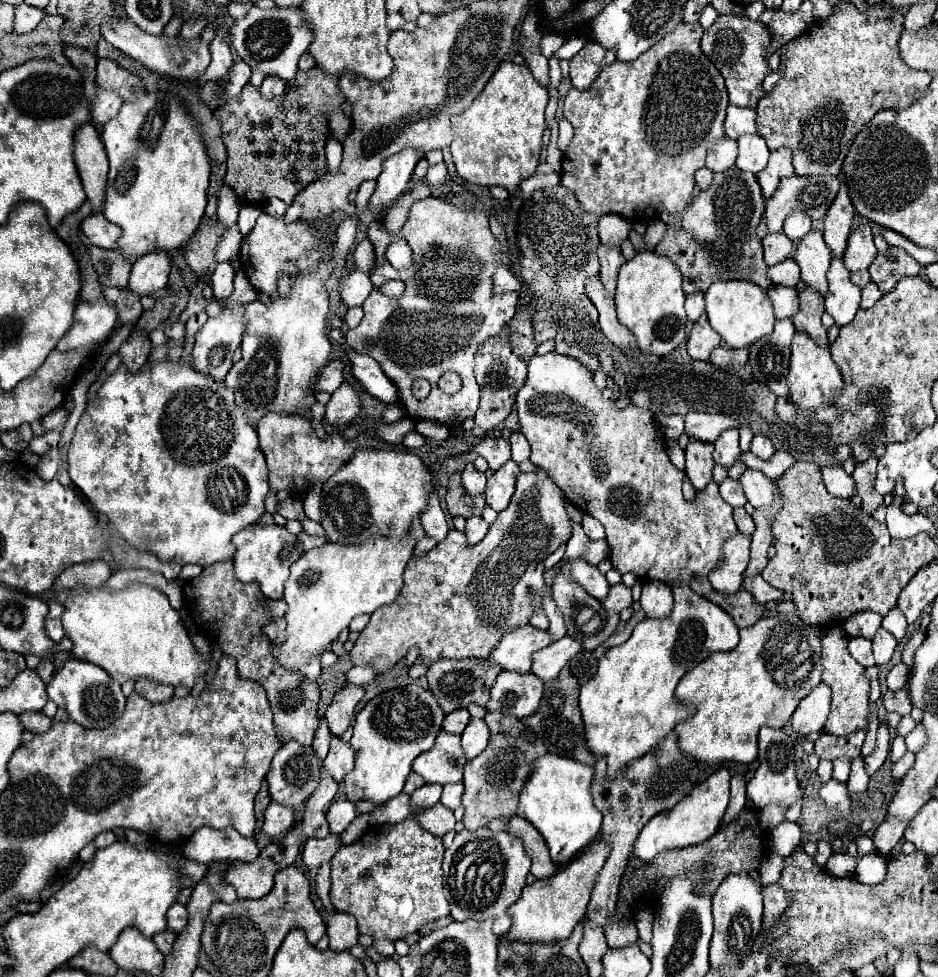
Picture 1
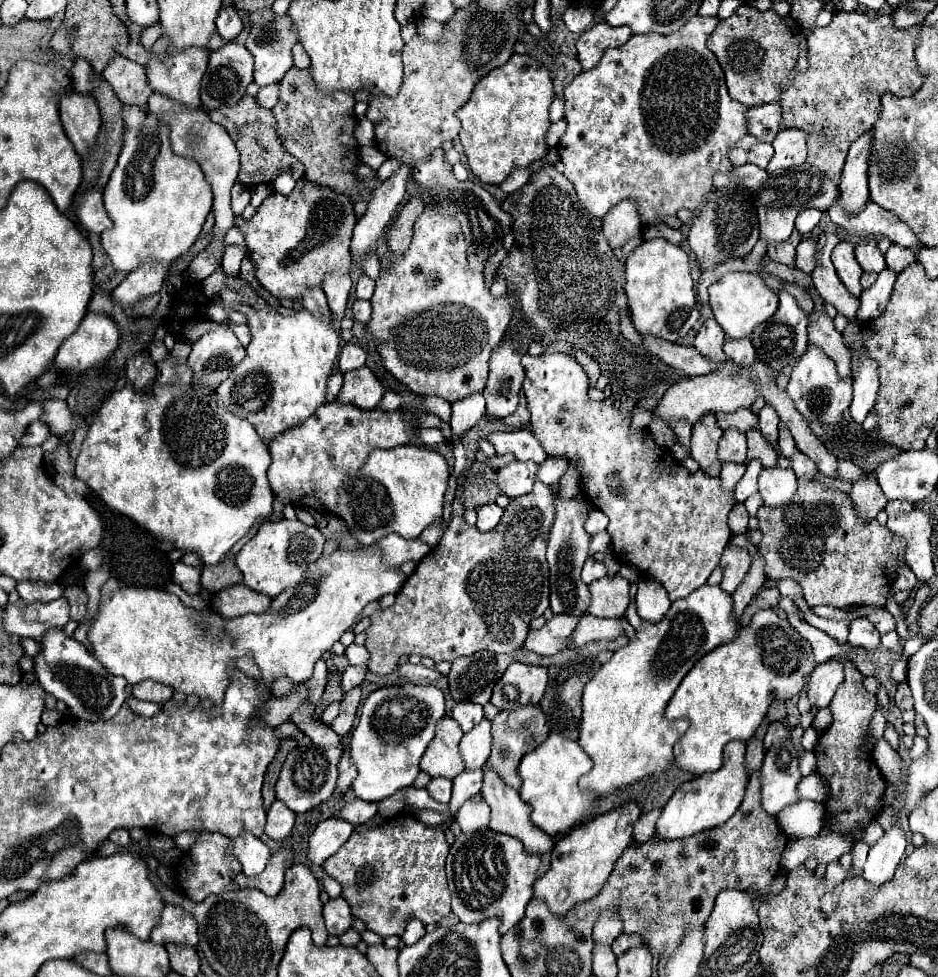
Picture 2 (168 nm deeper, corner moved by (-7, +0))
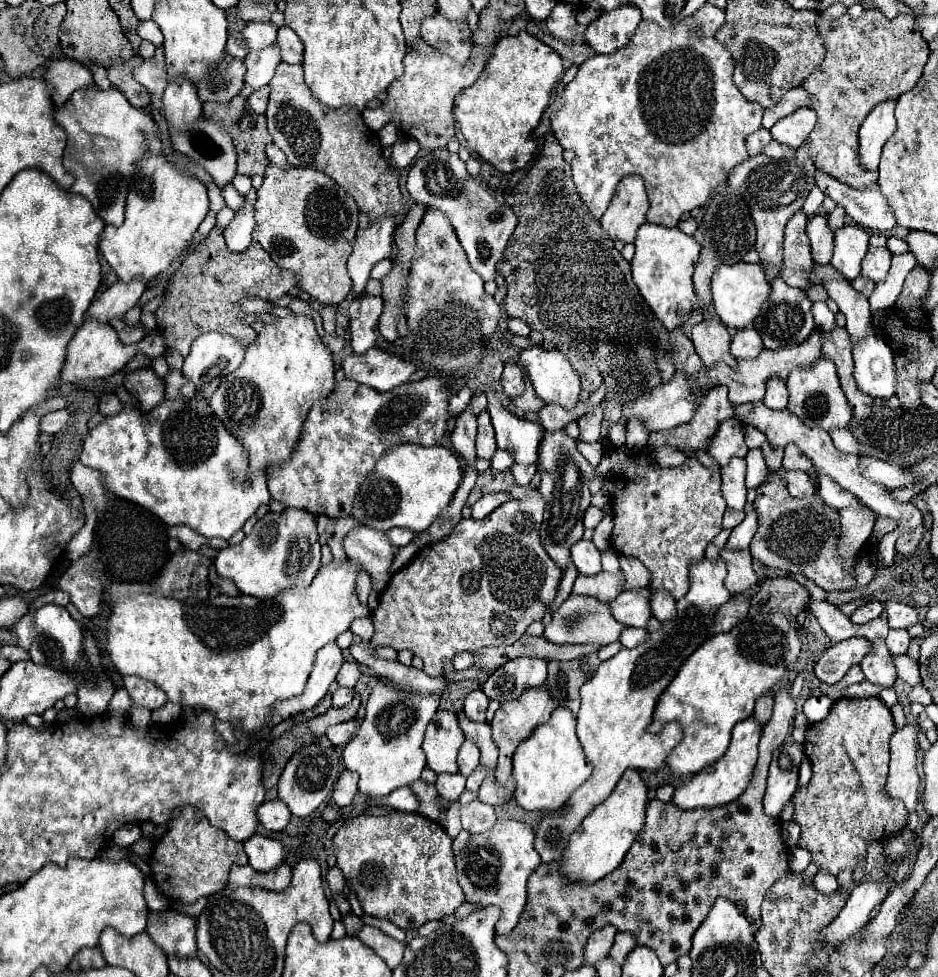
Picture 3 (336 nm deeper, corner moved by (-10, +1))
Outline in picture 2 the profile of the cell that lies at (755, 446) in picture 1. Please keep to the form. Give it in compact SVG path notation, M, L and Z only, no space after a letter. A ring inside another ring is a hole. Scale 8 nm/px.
M769 404L763 406L759 410L759 430L765 436L765 440L771 444L777 440L777 426L779 426L779 416L777 416L775 408Z

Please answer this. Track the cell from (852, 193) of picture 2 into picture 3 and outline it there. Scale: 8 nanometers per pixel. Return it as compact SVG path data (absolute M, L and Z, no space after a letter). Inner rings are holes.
M884 101L872 113L864 119L860 125L860 145L858 155L862 169L876 171L880 163L880 151L884 143L892 137L896 131L896 119L894 119L894 101Z

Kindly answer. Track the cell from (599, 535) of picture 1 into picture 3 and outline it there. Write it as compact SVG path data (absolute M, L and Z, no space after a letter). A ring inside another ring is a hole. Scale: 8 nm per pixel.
M588 507L588 509L586 509L586 515L584 515L584 527L586 527L586 529L594 529L594 527L600 523L602 515L604 515L604 513L602 513L600 509Z

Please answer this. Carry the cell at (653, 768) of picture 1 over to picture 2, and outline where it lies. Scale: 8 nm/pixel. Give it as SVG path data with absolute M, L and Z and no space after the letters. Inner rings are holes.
M615 910L603 912L601 918L593 926L593 942L595 944L611 944L623 932L623 924Z

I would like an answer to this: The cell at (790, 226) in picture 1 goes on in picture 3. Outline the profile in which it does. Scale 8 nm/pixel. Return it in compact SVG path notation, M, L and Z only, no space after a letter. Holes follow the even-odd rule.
M814 187L814 189L810 191L810 195L806 197L806 201L804 201L804 213L806 213L808 217L814 217L816 213L820 213L822 199L824 199L824 193L822 193L818 187Z

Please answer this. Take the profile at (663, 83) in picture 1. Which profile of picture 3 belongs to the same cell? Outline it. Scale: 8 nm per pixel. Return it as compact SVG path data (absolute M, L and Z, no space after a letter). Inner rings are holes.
M710 3L670 29L654 21L642 21L626 47L610 55L590 57L578 69L574 81L566 85L564 107L552 119L552 133L564 151L572 149L576 155L570 163L574 185L594 219L604 215L622 177L640 175L650 199L648 223L676 227L682 213L702 207L710 191L726 185L730 171L748 159L744 141L762 127L764 109L744 99L732 83L734 59L714 39L722 23L724 11Z

